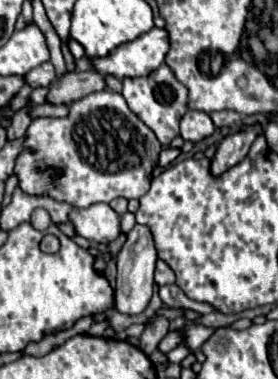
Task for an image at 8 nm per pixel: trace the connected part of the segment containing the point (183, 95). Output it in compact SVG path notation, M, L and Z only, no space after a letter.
M166 64L148 76L124 78L122 96L128 102L128 108L156 134L162 146L170 146L170 142L180 134L180 120L188 112L188 90Z

